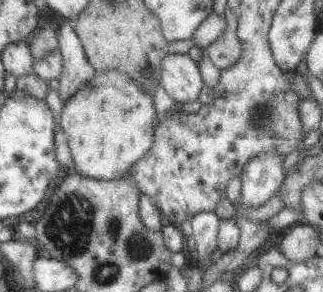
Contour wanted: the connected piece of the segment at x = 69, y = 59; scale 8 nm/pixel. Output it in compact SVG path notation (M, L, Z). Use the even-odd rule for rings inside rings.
M75 19L66 20L59 28L59 49L63 56L63 70L60 76L59 95L63 105L74 93L96 75L95 68L88 62L82 41L74 30Z

